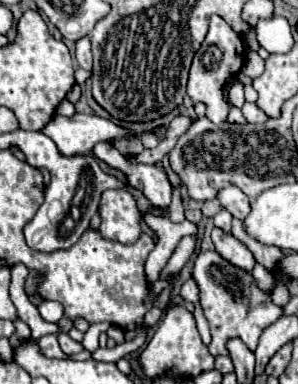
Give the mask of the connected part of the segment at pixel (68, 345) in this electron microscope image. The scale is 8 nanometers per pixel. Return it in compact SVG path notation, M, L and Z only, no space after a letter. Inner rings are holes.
M60 332L60 334L58 334L58 342L60 342L60 348L62 348L62 352L64 352L64 354L78 354L78 352L82 352L82 350L84 350L80 342L72 340L72 338L70 338L68 334L64 334L64 332Z

